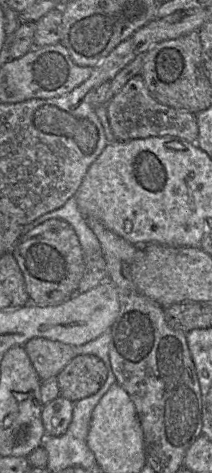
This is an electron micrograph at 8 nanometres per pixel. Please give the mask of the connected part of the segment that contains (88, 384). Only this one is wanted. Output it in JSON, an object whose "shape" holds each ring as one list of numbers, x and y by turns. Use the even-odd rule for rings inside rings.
{"shape":[[76,355,57,375,59,393,75,403,95,394,107,378,107,368,95,355]]}

